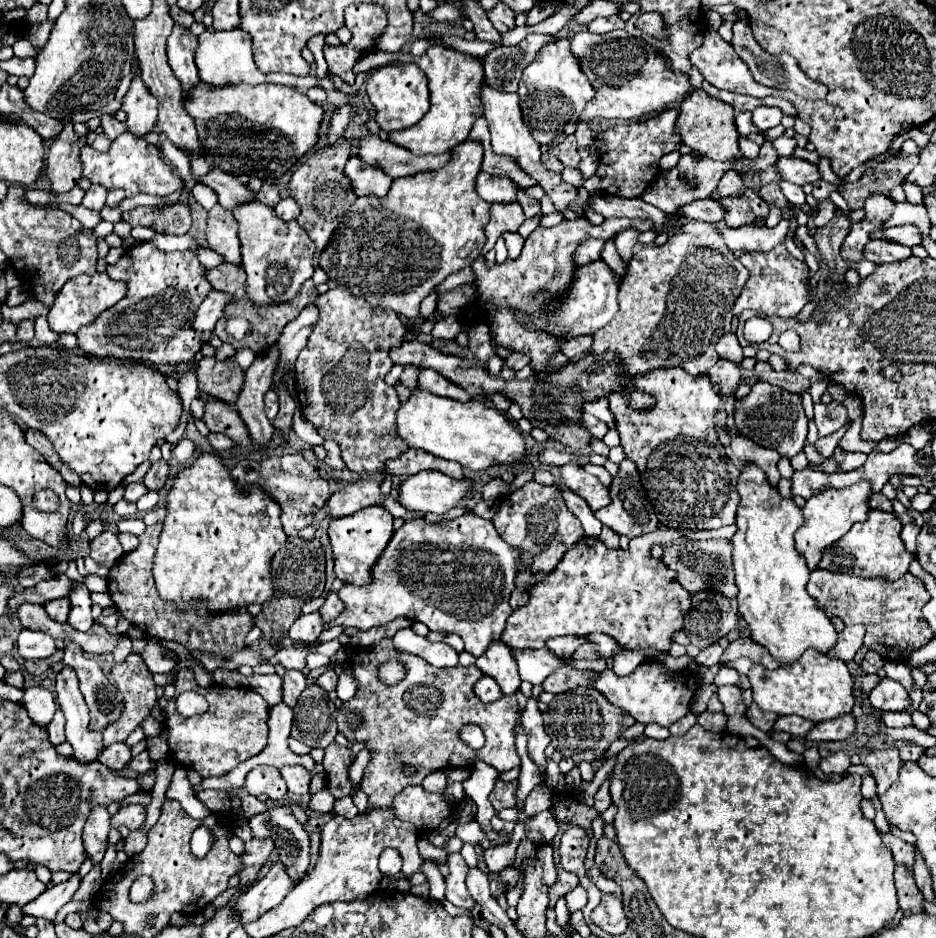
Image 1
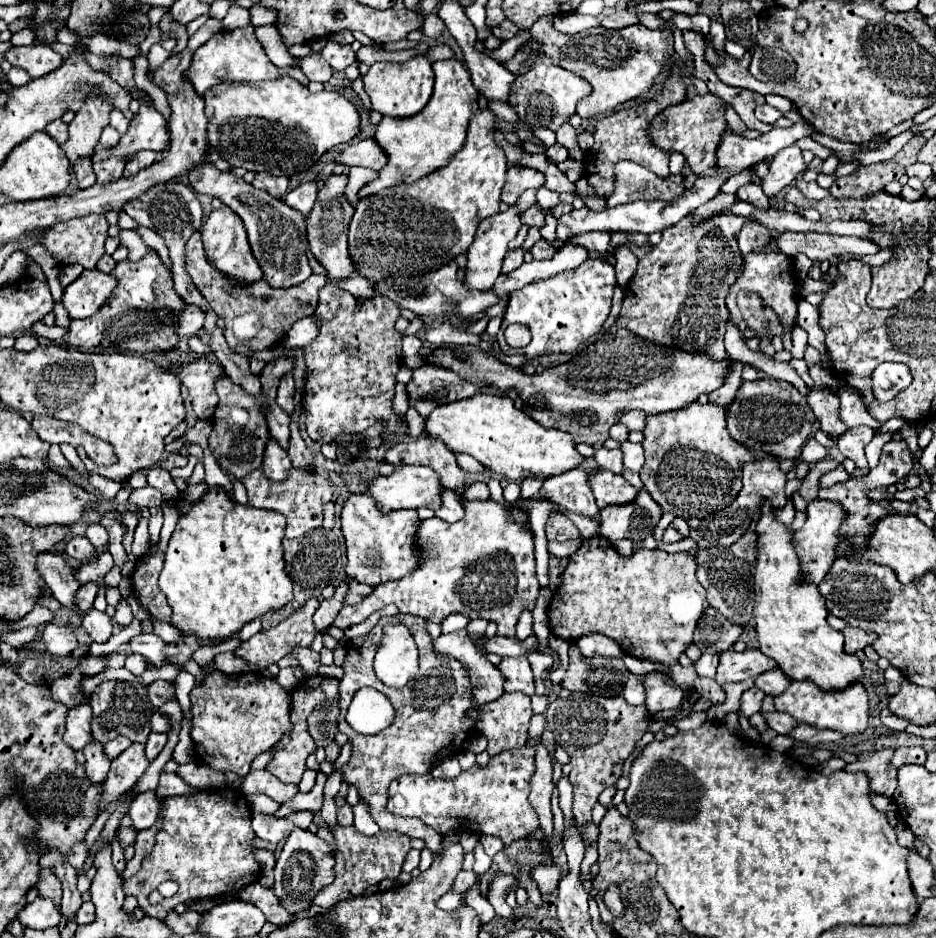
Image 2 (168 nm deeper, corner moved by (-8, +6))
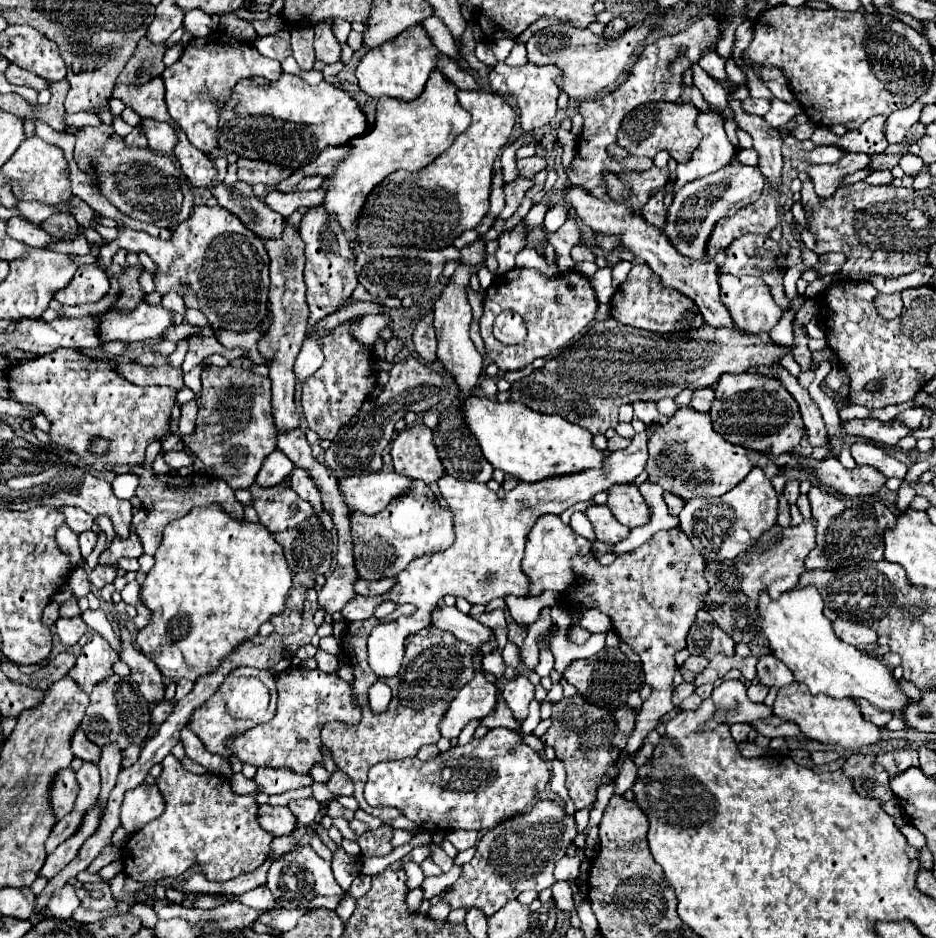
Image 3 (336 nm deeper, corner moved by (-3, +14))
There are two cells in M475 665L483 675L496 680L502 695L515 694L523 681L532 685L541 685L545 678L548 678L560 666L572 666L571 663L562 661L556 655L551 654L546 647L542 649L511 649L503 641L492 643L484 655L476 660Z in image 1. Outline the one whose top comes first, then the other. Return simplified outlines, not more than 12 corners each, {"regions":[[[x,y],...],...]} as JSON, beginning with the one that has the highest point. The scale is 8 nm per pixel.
{"regions":[[[492,643],[475,665],[502,695],[523,682],[511,648]],[[545,647],[511,649],[520,679],[542,684],[562,661]]]}

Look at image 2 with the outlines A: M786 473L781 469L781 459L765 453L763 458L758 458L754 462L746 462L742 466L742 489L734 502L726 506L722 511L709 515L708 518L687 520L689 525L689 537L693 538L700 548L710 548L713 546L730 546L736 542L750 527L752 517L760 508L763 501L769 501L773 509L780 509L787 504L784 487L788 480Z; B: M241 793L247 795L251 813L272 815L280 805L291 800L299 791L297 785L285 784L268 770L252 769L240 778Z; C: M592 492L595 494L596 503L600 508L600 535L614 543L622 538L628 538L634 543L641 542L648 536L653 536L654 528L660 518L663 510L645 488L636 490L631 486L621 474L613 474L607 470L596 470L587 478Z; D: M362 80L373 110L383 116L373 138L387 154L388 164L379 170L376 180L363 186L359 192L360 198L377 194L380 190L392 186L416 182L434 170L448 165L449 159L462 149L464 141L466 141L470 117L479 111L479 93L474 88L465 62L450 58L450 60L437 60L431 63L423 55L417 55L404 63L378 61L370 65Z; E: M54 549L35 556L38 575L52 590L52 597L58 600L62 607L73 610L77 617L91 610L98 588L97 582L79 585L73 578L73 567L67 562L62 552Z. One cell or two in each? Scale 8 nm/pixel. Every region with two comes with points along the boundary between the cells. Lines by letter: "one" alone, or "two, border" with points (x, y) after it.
A: one
B: two, border (247, 795), (249, 793), (264, 793), (280, 804)
C: two, border (638, 491), (634, 499), (628, 504), (610, 504), (600, 509)
D: two, border (432, 63), (431, 68), (434, 80), (427, 104), (420, 111), (409, 117), (383, 116)
E: two, border (79, 585), (73, 594), (73, 607), (80, 614)

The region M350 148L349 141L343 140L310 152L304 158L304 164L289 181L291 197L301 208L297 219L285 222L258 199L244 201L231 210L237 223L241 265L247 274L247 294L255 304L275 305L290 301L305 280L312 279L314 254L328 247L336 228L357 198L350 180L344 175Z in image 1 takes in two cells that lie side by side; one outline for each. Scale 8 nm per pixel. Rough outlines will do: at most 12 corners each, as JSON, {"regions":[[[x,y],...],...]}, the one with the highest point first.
{"regions":[[[343,140],[304,158],[289,181],[297,222],[322,253],[356,201]],[[258,199],[231,210],[247,294],[290,301],[316,253],[297,219]]]}

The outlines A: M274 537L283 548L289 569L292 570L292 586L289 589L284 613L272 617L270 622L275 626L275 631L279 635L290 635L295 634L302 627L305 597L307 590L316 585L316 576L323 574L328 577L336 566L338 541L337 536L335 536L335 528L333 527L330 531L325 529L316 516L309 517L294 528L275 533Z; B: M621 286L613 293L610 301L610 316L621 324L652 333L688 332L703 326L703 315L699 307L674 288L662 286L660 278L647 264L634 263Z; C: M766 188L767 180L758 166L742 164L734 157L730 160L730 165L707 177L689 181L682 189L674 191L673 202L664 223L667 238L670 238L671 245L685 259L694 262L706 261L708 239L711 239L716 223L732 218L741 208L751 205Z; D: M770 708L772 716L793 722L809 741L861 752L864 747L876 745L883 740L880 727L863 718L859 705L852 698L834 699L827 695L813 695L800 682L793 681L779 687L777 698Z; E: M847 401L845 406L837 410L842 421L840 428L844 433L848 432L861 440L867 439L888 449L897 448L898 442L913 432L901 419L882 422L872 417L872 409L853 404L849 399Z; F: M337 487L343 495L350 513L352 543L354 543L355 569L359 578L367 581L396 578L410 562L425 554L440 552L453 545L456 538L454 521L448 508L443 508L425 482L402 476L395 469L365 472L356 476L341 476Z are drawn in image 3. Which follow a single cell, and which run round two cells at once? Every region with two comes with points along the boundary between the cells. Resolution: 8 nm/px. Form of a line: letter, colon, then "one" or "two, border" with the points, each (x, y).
A: one
B: one
C: one
D: one
E: two, border (871, 417), (863, 419), (850, 418), (842, 422)
F: two, border (413, 480), (404, 492), (396, 496), (375, 514), (366, 515), (360, 511), (350, 513)

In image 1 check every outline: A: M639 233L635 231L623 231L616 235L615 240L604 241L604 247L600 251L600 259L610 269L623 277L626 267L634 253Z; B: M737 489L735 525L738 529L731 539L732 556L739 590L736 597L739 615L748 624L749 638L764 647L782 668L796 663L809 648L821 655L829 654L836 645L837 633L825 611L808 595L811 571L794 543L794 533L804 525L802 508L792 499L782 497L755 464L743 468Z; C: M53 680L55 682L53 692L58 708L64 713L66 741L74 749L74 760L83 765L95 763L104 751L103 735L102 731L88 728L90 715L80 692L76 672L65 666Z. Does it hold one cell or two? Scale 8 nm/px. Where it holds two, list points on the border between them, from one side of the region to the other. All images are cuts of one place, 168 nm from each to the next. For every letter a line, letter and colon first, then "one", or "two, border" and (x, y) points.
A: two, border (614, 240), (616, 256), (625, 267)
B: one
C: one

